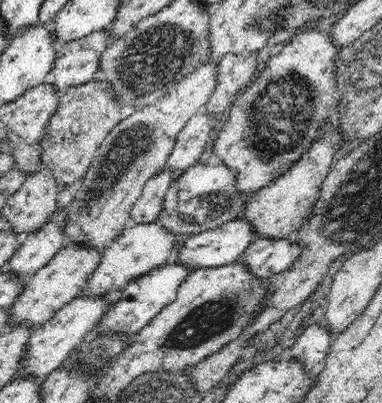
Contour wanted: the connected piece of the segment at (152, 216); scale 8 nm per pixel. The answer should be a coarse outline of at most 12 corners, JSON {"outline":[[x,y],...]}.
{"outline":[[164,169],[146,182],[130,217],[142,224],[157,221],[164,196],[176,179]]}

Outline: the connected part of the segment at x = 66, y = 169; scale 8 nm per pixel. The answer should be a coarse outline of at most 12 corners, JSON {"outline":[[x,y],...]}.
{"outline":[[96,78],[62,92],[40,146],[58,186],[84,178],[122,107]]}

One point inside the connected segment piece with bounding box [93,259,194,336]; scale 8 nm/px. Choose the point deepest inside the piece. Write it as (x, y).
(142, 299)

